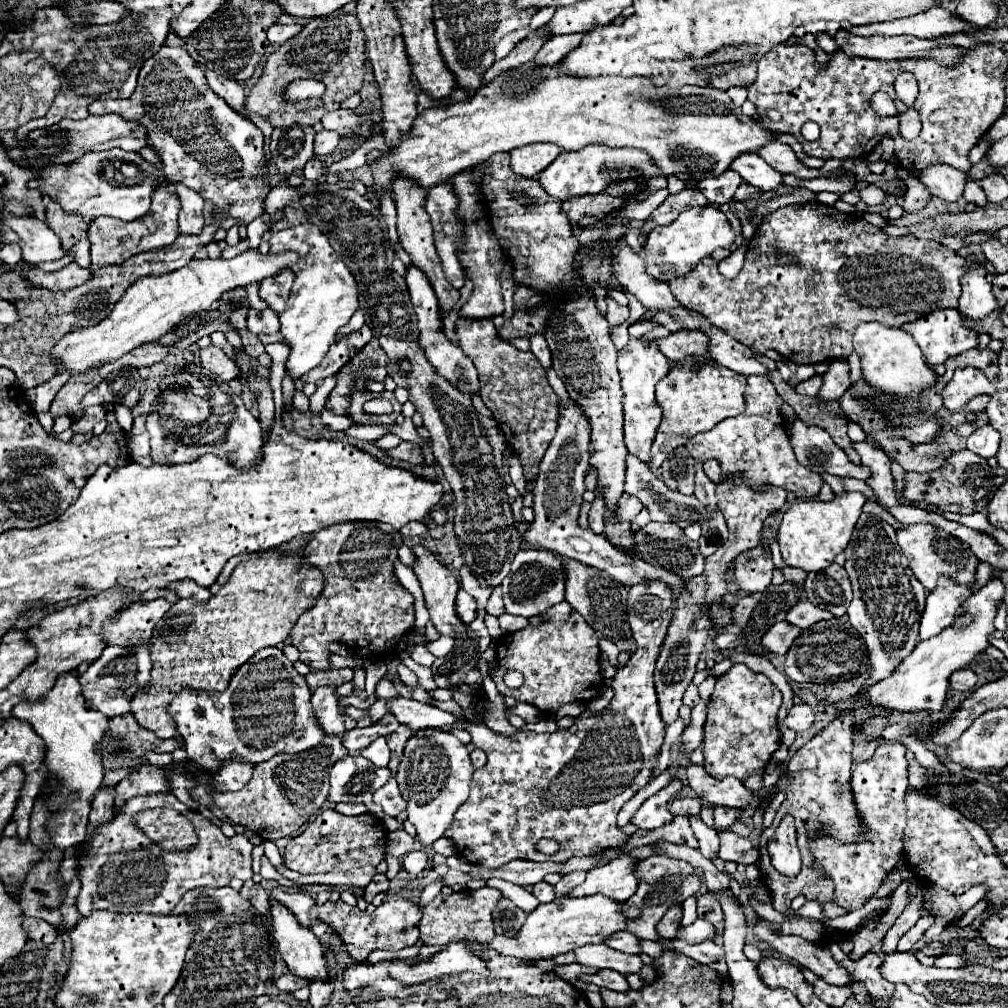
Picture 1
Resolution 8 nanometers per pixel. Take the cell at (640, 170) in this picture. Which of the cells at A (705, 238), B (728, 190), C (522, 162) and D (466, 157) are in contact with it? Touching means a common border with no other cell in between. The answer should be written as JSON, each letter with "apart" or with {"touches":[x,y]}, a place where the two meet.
{"A":"apart","B":"apart","C":{"touches":[550,164]},"D":{"touches":[620,147]}}

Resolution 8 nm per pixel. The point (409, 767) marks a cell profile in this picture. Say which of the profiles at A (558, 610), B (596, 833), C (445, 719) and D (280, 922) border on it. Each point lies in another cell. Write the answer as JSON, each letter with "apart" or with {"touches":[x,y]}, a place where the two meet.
{"A":"apart","B":{"touches":[462,804]},"C":{"touches":[426,728]},"D":"apart"}

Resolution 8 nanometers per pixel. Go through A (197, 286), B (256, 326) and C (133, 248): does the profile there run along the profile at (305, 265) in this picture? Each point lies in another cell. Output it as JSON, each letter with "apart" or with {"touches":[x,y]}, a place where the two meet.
{"A":{"touches":[286,252]},"B":{"touches":[278,321]},"C":"apart"}

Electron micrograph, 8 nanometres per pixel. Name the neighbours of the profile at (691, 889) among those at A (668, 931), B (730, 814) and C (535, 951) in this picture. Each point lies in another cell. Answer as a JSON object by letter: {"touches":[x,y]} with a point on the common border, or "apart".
{"A":{"touches":[661,919]},"B":"apart","C":{"touches":[633,919]}}

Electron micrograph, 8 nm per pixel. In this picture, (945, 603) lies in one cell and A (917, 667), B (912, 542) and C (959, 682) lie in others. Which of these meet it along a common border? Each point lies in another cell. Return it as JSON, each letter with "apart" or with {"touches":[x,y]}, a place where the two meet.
{"A":{"touches":[938,632]},"B":{"touches":[949,576]},"C":"apart"}

